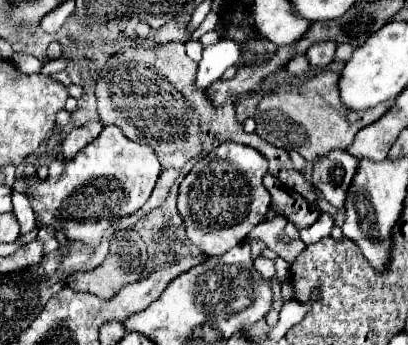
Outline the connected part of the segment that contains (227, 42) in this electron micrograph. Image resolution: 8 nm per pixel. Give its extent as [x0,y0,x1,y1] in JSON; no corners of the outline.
[196,38,240,88]

